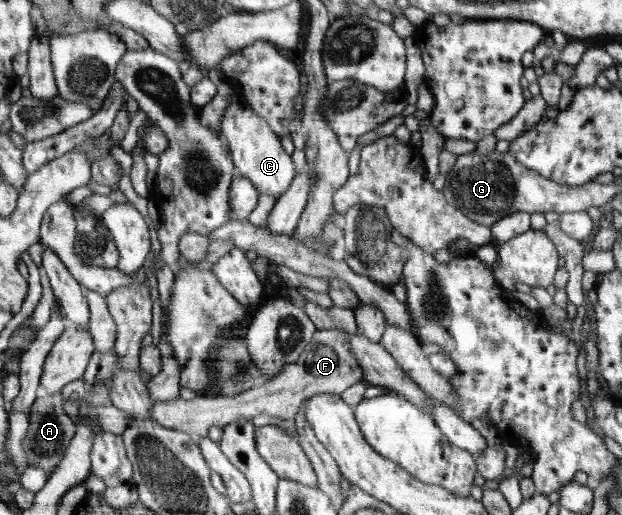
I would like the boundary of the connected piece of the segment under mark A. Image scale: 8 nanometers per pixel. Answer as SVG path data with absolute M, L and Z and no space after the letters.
M40 391L38 398L31 406L28 431L26 431L26 437L22 441L22 451L26 456L26 461L30 467L42 468L50 476L56 466L64 459L74 434L76 434L76 423L68 417L64 410L62 392L47 394Z

